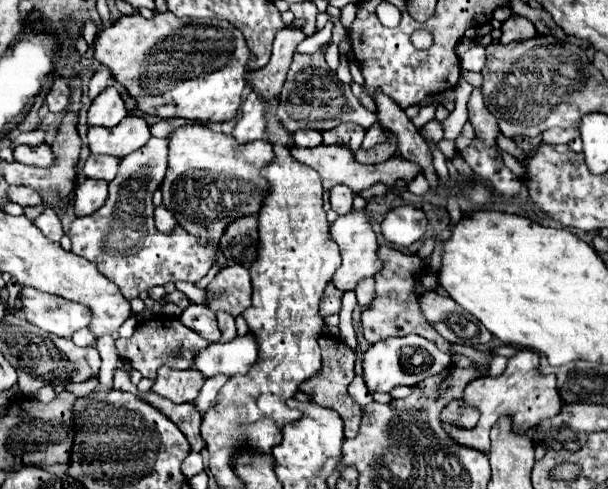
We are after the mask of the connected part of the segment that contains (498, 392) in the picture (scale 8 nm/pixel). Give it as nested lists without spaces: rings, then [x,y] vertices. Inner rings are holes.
[[[519,350],[515,356],[511,356],[507,360],[507,368],[499,376],[477,378],[465,388],[465,400],[463,402],[469,404],[469,406],[479,408],[479,412],[481,412],[479,424],[473,430],[455,428],[453,424],[449,424],[451,420],[455,420],[461,414],[461,408],[463,408],[463,402],[451,402],[447,406],[447,410],[443,410],[443,420],[445,420],[447,432],[451,434],[451,438],[455,438],[455,442],[477,448],[481,452],[487,452],[489,450],[489,430],[501,416],[511,416],[513,418],[515,432],[527,432],[527,430],[535,428],[541,420],[553,418],[553,416],[559,414],[559,410],[563,408],[565,402],[559,396],[559,390],[557,390],[555,382],[557,382],[555,374],[551,374],[551,376],[539,374],[539,356],[537,356],[537,352]]]

